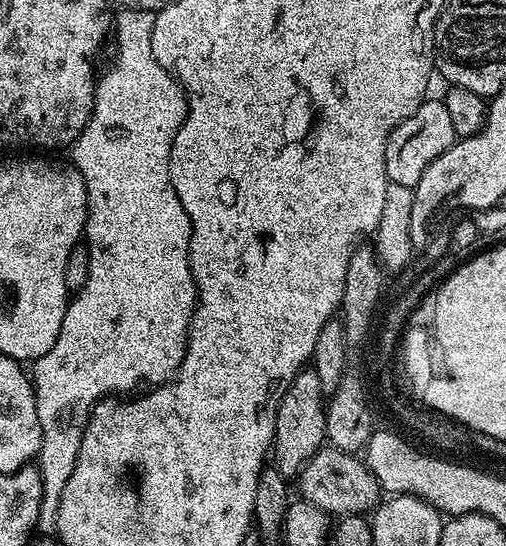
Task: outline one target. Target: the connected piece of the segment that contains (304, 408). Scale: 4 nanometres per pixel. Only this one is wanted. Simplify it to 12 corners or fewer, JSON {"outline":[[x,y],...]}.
{"outline":[[302,368],[277,402],[271,458],[296,479],[326,445],[319,376]]}

